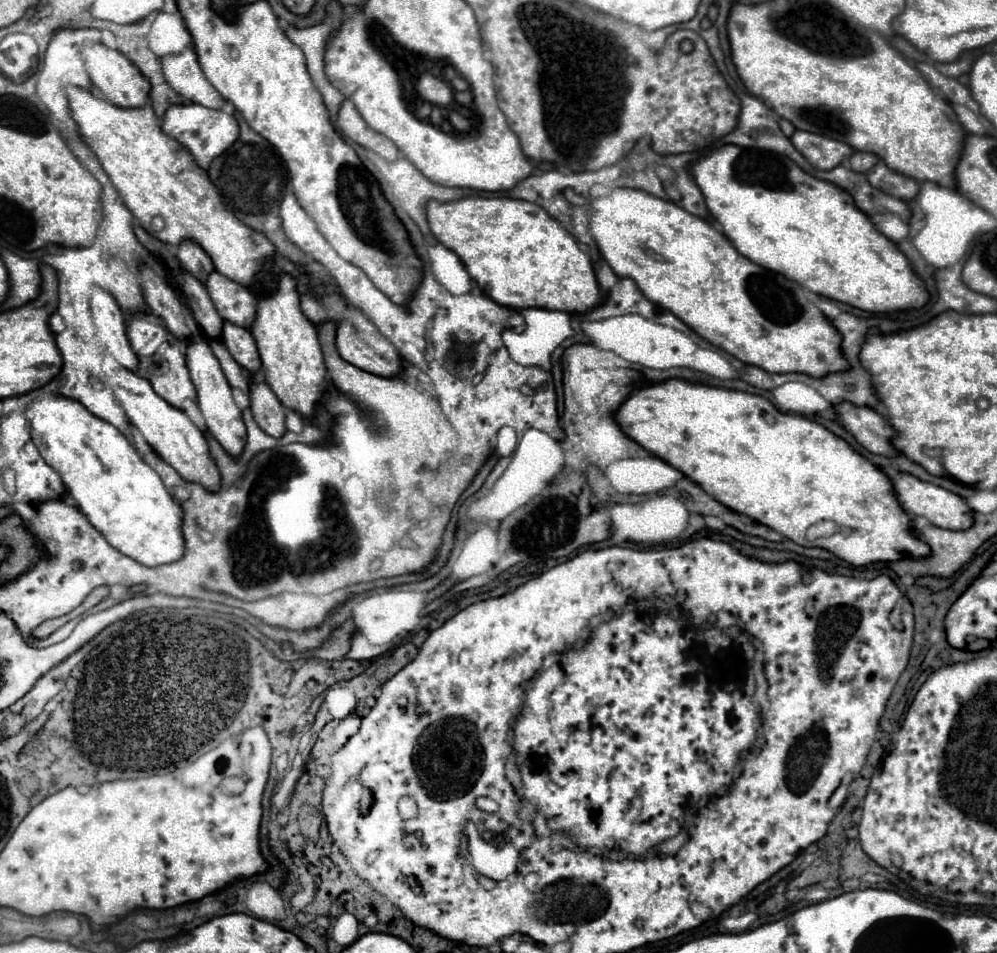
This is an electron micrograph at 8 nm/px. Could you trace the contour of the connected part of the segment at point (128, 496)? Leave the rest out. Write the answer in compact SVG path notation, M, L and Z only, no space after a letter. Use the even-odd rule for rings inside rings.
M59 394L35 398L27 406L25 416L31 426L33 444L39 448L41 456L49 466L57 470L65 488L75 498L77 508L87 516L91 526L105 536L105 540L113 548L117 548L121 554L145 566L169 564L181 558L185 548L185 538L181 534L181 520L183 520L181 506L165 490L159 474L143 462L137 450L127 442L127 438L113 424L93 416L81 402Z

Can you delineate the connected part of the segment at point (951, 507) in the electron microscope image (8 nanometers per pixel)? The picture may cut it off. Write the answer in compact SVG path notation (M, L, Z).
M897 474L895 478L891 478L891 484L893 484L893 492L895 492L895 498L899 500L901 508L907 512L907 514L913 514L913 516L923 516L927 518L933 526L939 526L939 528L947 528L947 530L965 530L973 524L973 512L971 508L965 504L965 500L941 486L935 486L931 482L923 482L911 474Z

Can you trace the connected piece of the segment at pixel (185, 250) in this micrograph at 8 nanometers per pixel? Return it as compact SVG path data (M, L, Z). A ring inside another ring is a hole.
M183 240L177 246L177 258L179 258L181 268L197 276L201 282L205 282L205 270L213 270L213 262L209 254L193 240Z

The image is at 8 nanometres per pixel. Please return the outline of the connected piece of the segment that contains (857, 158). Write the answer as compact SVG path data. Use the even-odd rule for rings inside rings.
M853 152L849 158L849 166L857 172L867 172L871 166L875 166L879 162L879 158L871 152Z

